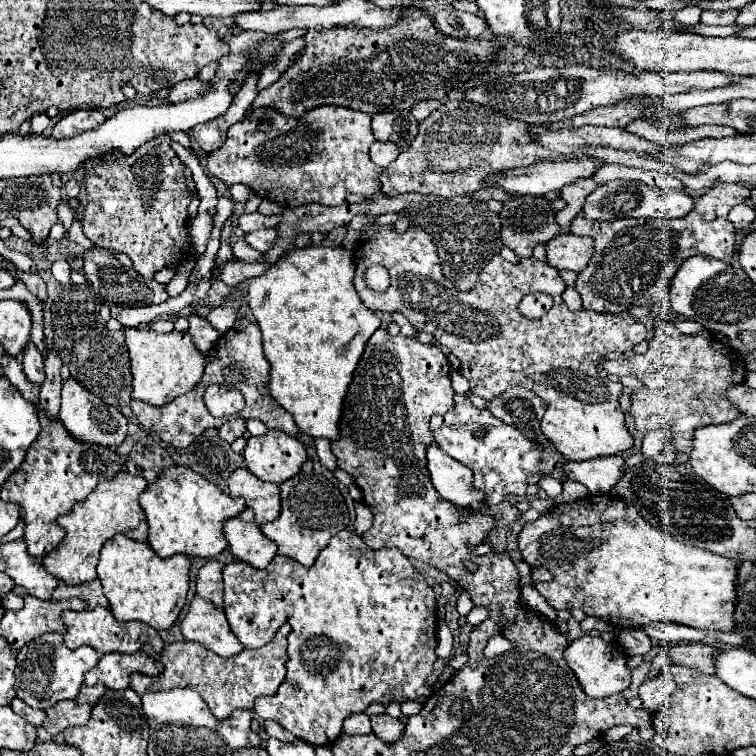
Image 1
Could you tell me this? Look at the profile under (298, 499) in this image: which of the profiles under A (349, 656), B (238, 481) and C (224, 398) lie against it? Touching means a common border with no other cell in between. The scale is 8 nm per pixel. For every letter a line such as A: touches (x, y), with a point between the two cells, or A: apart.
A: touches (317, 554)
B: touches (280, 508)
C: apart

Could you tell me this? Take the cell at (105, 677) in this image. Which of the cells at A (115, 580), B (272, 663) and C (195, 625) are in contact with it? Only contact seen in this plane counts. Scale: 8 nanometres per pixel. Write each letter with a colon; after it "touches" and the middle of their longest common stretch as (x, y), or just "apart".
A: apart
B: touches (145, 674)
C: apart

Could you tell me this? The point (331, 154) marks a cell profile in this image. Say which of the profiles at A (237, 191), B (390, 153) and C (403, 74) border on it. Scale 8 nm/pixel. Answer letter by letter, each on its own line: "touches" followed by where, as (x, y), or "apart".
A: touches (244, 184)
B: touches (370, 159)
C: touches (312, 109)

